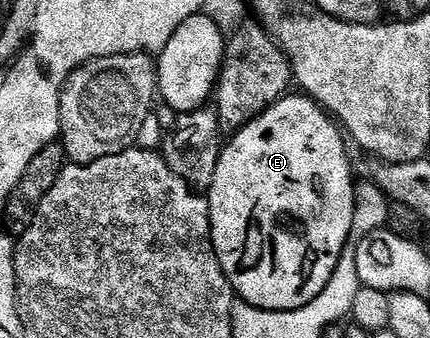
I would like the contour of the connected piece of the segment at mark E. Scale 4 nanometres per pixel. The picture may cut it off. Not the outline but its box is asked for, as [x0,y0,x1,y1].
[207,95,355,313]

